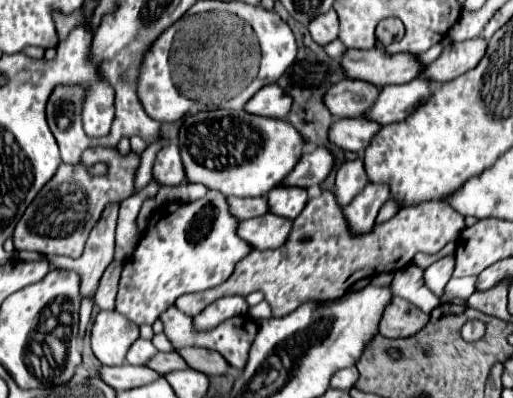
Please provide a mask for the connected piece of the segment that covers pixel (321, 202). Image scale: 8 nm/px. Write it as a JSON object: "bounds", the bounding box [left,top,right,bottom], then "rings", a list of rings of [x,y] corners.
{"bounds":[175,191,465,317],"rings":[[[323,191],[321,197],[309,199],[301,215],[293,221],[293,229],[287,241],[273,251],[253,249],[245,259],[241,259],[233,275],[219,287],[183,295],[175,301],[179,311],[195,317],[207,305],[215,303],[227,295],[247,297],[253,291],[261,291],[265,301],[273,309],[273,317],[283,317],[295,311],[303,303],[329,303],[347,293],[347,289],[365,277],[389,271],[395,273],[411,265],[415,253],[435,255],[445,243],[457,241],[459,233],[465,229],[465,217],[459,215],[445,201],[423,203],[417,207],[401,209],[395,219],[375,225],[371,233],[351,239],[347,233],[347,223],[343,211],[337,207],[331,191]]]}

